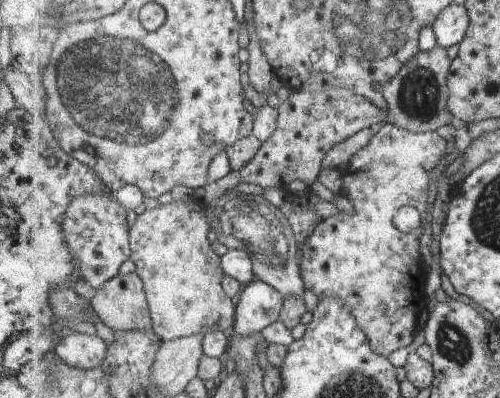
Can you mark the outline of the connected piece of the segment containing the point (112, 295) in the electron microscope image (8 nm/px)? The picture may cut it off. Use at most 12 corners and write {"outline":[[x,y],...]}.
{"outline":[[137,272],[119,274],[92,305],[113,331],[154,329]]}

